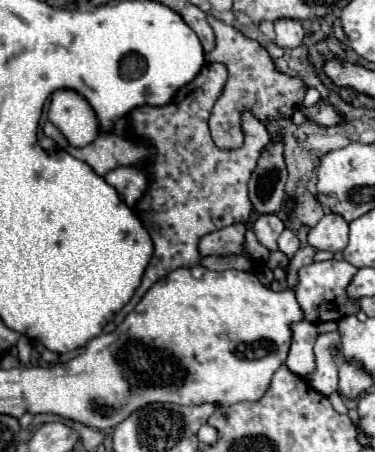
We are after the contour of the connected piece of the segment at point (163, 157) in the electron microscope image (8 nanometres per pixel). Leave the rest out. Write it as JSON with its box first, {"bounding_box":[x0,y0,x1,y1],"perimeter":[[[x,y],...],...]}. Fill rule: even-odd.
{"bounding_box":[114,65,270,325],"perimeter":[[[204,65],[198,77],[184,85],[168,105],[142,105],[128,115],[128,137],[144,139],[146,143],[156,147],[156,157],[148,163],[150,187],[146,189],[144,197],[134,205],[136,215],[154,241],[154,257],[146,267],[140,287],[116,315],[114,321],[118,325],[158,279],[166,277],[174,269],[198,265],[200,237],[228,225],[246,223],[250,219],[252,203],[248,197],[248,179],[256,169],[260,151],[270,143],[270,135],[260,121],[254,121],[254,117],[250,115],[246,121],[244,115],[244,145],[236,151],[220,151],[214,145],[208,131],[208,117],[216,99],[222,93],[224,83],[224,65]]]}

